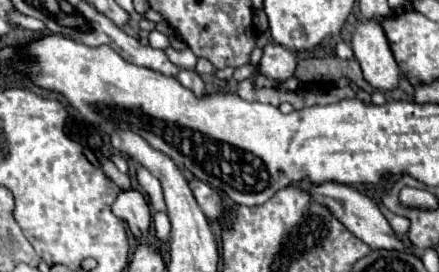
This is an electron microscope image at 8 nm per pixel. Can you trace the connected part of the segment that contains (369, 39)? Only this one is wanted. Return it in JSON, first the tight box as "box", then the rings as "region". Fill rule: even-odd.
{"box":[352,19,400,91],"region":[[[362,19],[352,33],[352,51],[362,67],[364,79],[380,89],[388,91],[398,85],[400,69],[392,55],[390,43],[384,35],[380,19]]]}

